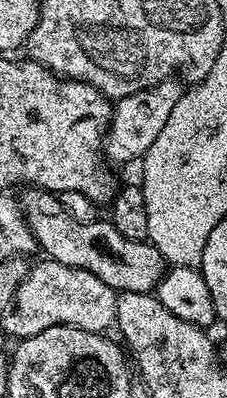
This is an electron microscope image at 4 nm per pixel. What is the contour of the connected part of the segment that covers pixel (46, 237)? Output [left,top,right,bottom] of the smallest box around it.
[19,187,167,293]

